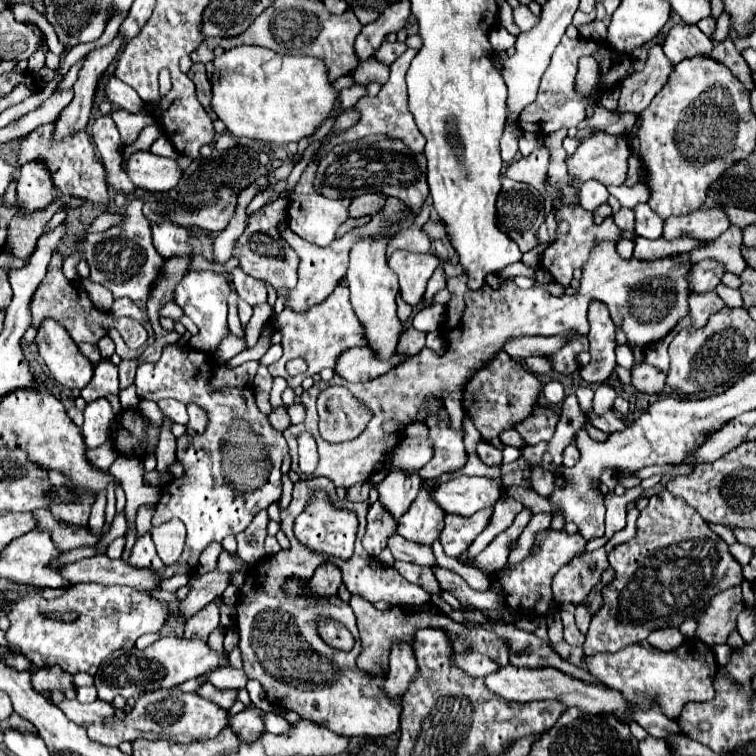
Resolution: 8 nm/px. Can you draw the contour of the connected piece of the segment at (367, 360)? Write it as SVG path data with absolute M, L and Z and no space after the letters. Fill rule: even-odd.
M355 347L343 351L335 359L335 373L349 383L365 383L387 373L387 369L399 365L399 361L405 361L399 353L391 357L391 361L379 361L367 347Z

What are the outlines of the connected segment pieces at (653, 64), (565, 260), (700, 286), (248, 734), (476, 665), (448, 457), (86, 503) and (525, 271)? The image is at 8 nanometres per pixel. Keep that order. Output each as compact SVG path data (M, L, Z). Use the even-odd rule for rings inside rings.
M653 45L649 51L645 69L641 73L633 73L625 77L623 83L619 83L621 97L619 97L617 107L611 113L639 115L651 103L651 99L663 89L671 71L673 71L673 63L669 63L661 45Z
M561 205L557 211L555 211L555 223L559 227L561 221L567 221L569 223L569 233L559 233L557 229L557 237L553 243L549 243L549 247L545 249L543 253L543 261L541 261L541 267L547 269L551 273L551 277L563 285L565 289L569 287L571 279L573 279L573 271L583 267L587 261L589 261L589 255L593 251L593 247L599 243L599 241L621 241L623 239L623 231L615 225L613 217L605 217L601 225L595 225L593 221L593 213L583 209L583 207L567 207L567 205Z
M699 261L691 265L687 273L687 285L691 293L707 293L721 283L721 275L725 273L723 265L717 261Z
M245 707L241 713L229 715L229 727L241 741L253 743L265 733L261 715L265 715L265 711L261 711L259 707Z
M467 653L467 655L455 655L453 661L455 667L465 671L469 677L485 677L487 673L493 673L497 669L495 661L483 657L481 653Z
M427 401L433 409L427 425L431 427L431 443L433 443L433 459L419 471L419 477L431 479L441 473L453 473L465 467L467 451L463 447L463 433L457 433L449 427L449 423L439 421L439 407L433 401Z
M77 491L77 501L69 503L69 505L53 505L51 513L57 521L65 521L71 523L75 527L87 527L87 519L89 519L89 509L93 505L95 497L83 491Z
M513 263L513 265L505 267L505 269L501 269L499 273L501 273L501 277L505 277L505 279L515 279L515 277L519 277L519 275L529 277L529 279L535 277L535 269L529 269L529 267L523 265L523 263Z

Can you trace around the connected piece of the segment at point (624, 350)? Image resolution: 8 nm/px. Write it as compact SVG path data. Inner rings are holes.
M617 345L615 353L617 353L617 365L621 365L625 369L633 367L633 363L635 363L633 361L633 353L631 353L631 349L627 345Z

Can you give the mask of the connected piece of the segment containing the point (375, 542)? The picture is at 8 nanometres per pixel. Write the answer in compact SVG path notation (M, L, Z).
M377 503L369 507L367 513L367 531L363 537L363 547L369 555L377 557L387 543L387 537L395 531L397 521L391 521L391 515Z

